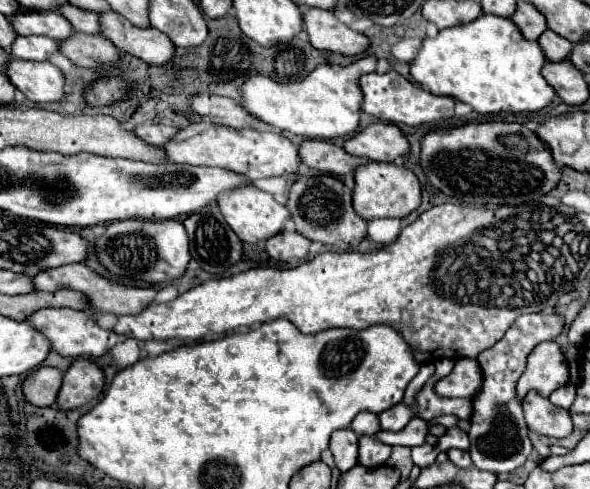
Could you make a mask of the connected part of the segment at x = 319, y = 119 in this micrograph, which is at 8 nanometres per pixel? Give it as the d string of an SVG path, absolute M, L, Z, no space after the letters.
M364 56L348 66L322 64L302 82L292 82L292 84L278 84L266 76L252 76L242 84L242 98L244 98L242 106L252 116L280 130L288 130L292 134L320 138L320 140L348 138L354 136L360 126L364 96L360 92L362 88L358 84L358 78L374 70L376 70L376 58Z

